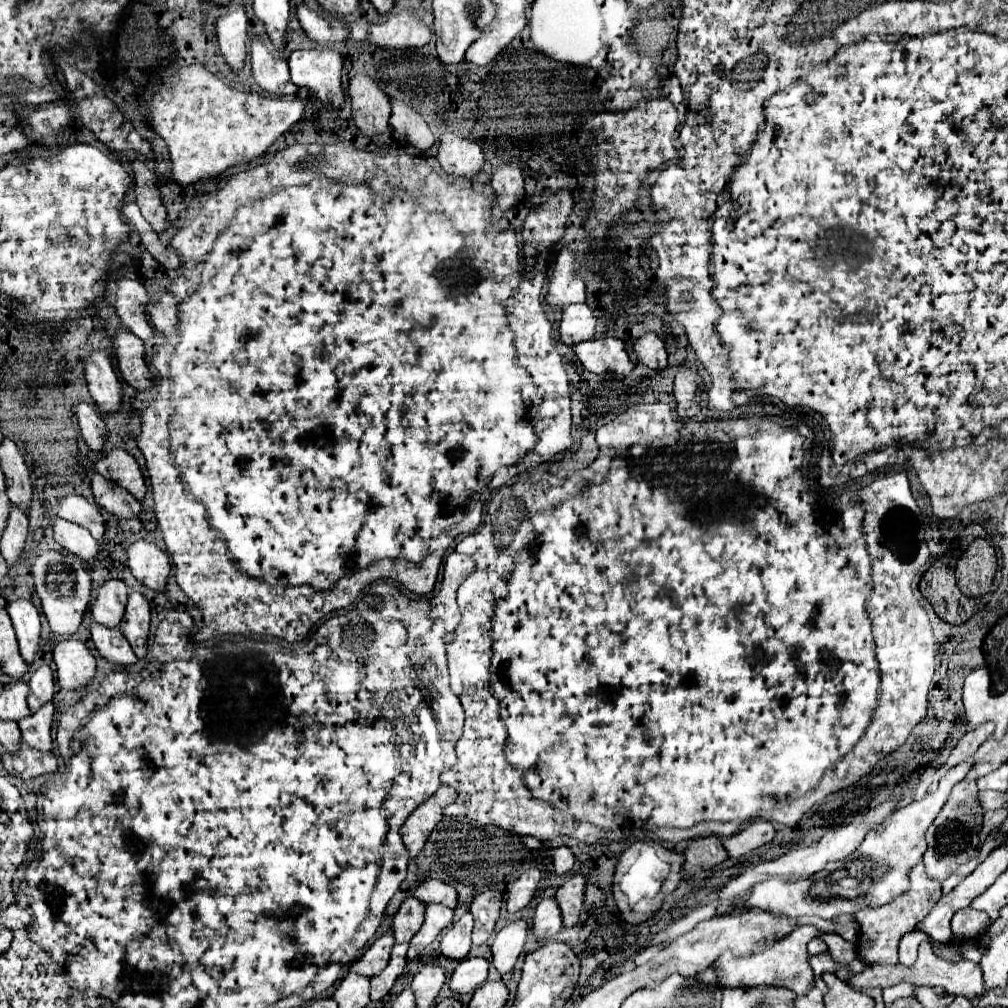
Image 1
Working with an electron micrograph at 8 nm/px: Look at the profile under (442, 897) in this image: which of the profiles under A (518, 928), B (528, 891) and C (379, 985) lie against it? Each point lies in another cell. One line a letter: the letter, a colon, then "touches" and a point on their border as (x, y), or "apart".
A: apart
B: apart
C: apart

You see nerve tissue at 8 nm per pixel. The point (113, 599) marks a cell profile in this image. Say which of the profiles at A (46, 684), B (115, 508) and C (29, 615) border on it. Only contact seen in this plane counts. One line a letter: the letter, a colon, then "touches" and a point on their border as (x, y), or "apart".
A: apart
B: apart
C: apart

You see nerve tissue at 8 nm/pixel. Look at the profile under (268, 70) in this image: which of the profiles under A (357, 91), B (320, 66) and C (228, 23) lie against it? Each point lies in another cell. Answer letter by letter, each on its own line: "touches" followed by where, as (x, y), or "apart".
A: apart
B: touches (289, 76)
C: touches (247, 47)

